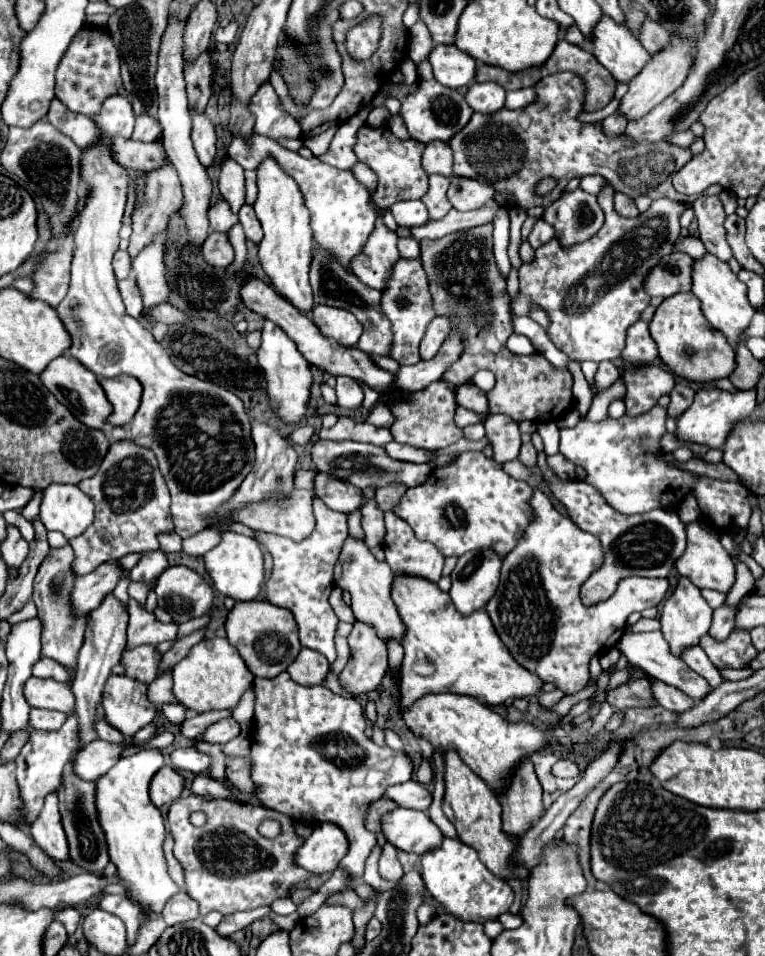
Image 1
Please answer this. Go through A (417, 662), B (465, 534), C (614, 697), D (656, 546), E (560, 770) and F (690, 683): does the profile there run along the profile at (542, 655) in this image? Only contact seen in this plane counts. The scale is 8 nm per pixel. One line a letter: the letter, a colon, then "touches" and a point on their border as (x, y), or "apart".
A: touches (509, 651)
B: touches (527, 527)
C: apart
D: touches (602, 566)
E: apart
F: touches (620, 639)

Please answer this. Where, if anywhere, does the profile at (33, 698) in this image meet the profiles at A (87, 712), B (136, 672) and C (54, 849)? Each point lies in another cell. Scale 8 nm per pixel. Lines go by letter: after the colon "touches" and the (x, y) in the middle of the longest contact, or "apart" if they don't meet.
A: touches (73, 696)
B: apart
C: apart

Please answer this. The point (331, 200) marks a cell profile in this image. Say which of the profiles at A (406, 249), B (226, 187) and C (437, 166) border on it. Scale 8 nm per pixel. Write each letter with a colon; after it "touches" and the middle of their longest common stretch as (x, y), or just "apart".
A: apart
B: touches (236, 162)
C: apart

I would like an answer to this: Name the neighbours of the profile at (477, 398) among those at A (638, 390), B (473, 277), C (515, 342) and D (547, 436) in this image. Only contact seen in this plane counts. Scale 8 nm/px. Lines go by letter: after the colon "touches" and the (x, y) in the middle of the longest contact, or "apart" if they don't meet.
A: apart
B: touches (487, 403)
C: apart
D: apart

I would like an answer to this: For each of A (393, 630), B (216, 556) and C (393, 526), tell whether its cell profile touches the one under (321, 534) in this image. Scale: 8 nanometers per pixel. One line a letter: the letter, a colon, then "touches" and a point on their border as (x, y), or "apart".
A: touches (341, 549)
B: touches (259, 544)
C: apart

